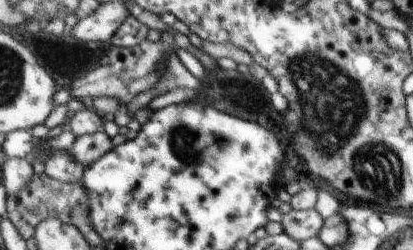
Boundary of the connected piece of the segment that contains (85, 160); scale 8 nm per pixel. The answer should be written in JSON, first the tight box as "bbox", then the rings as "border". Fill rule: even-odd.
{"bbox":[70,130,115,167],"border":[[[105,130],[81,136],[70,149],[74,158],[87,167],[96,164],[104,155],[115,147],[113,138],[109,137]]]}

